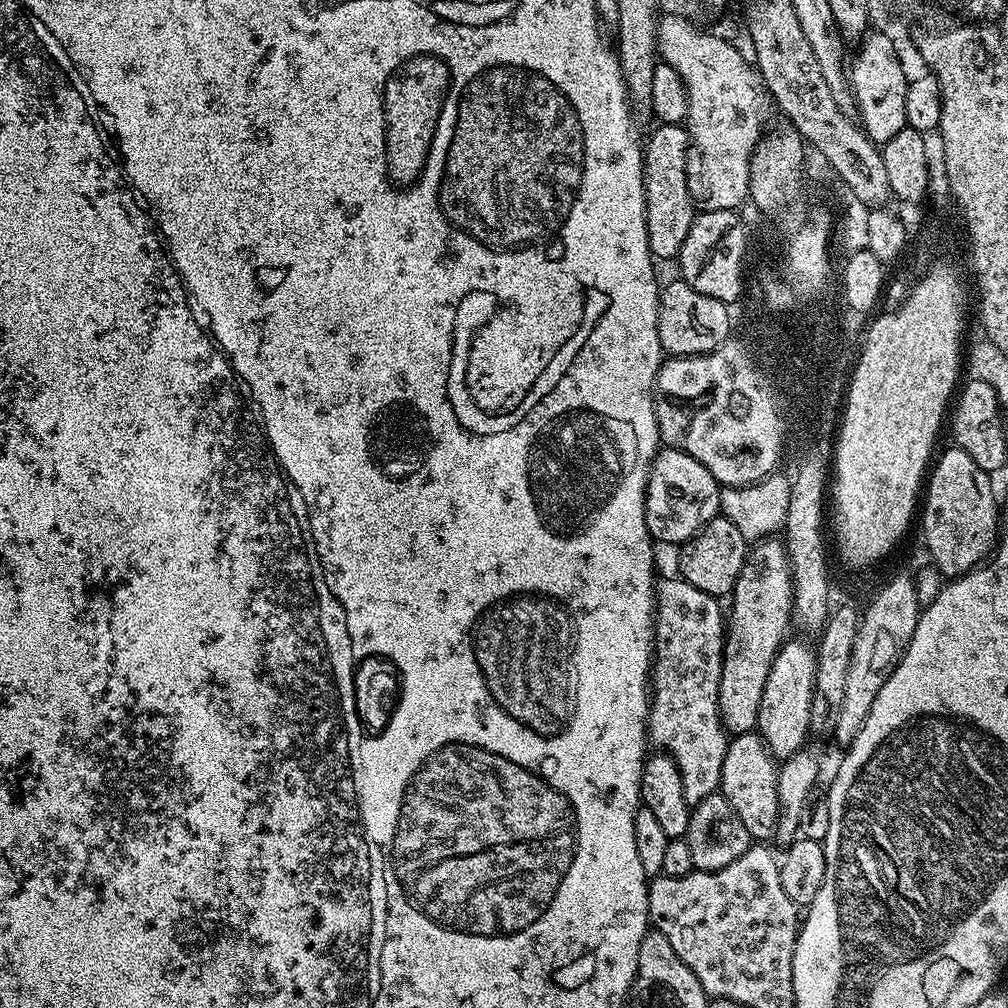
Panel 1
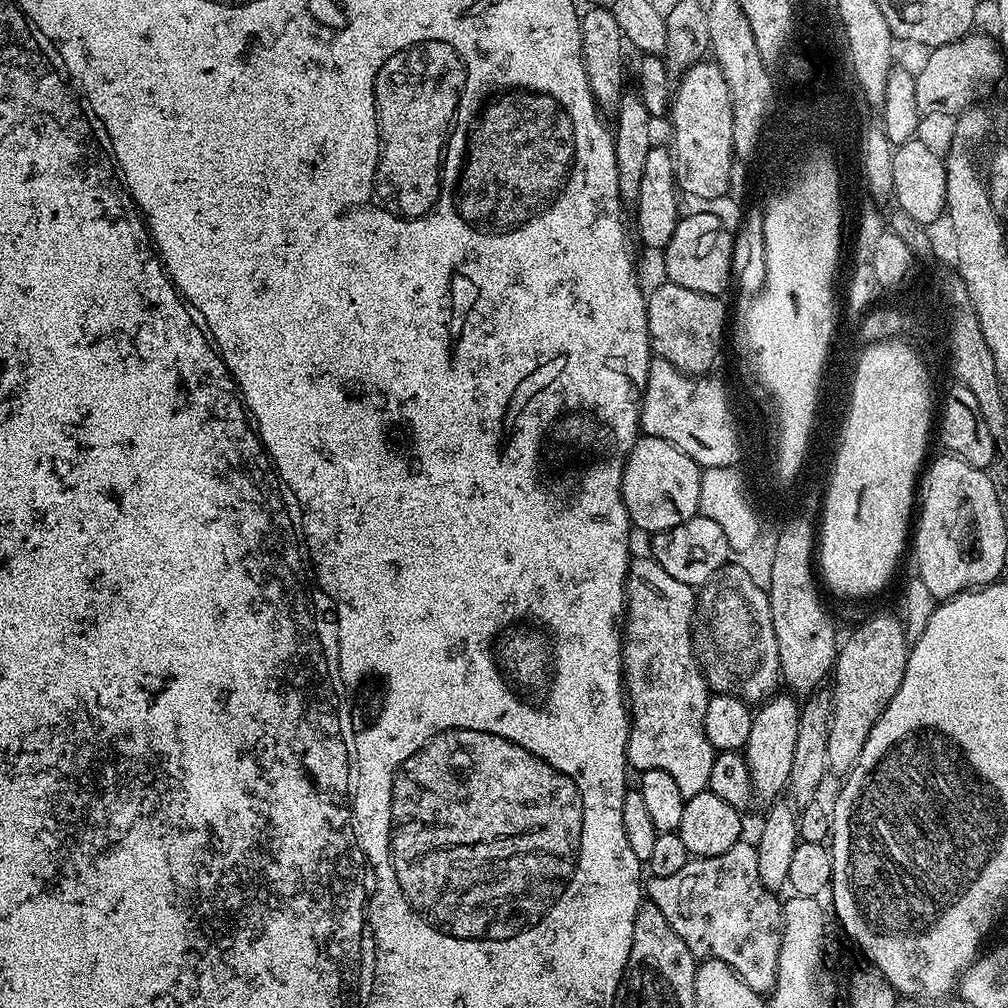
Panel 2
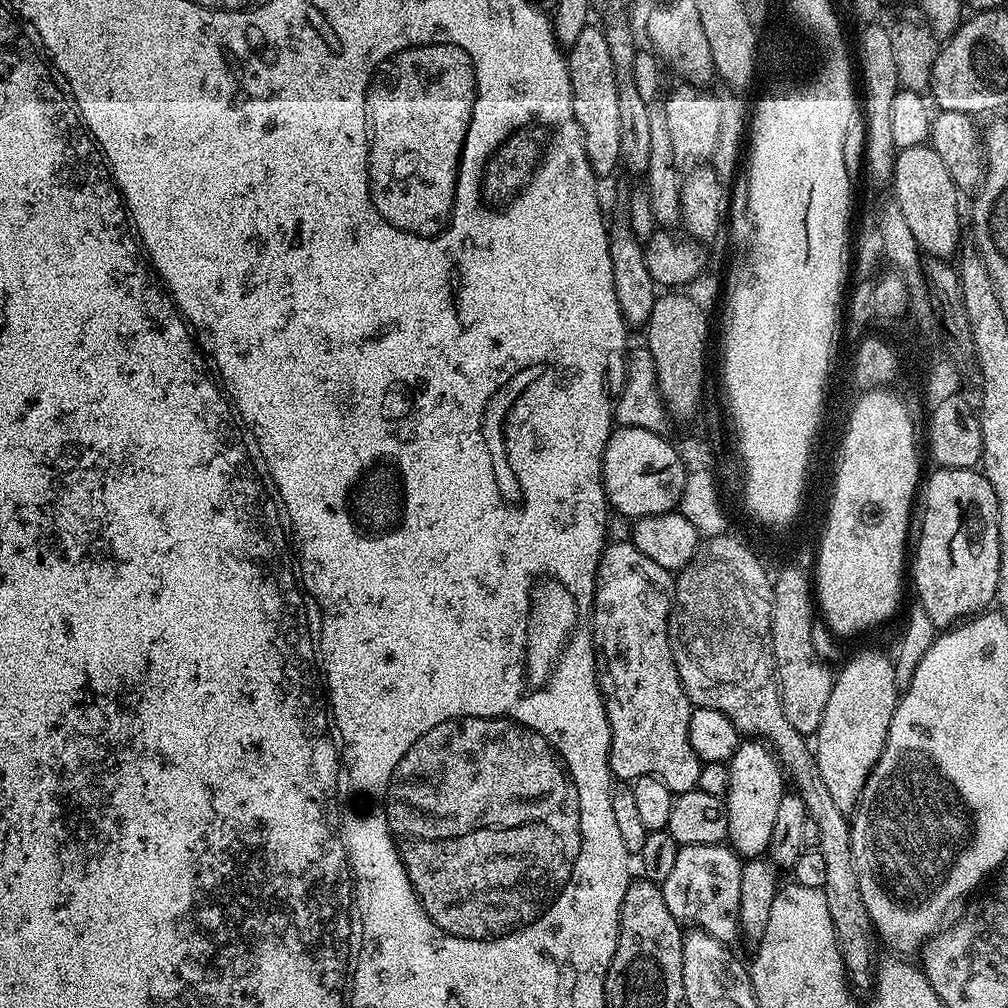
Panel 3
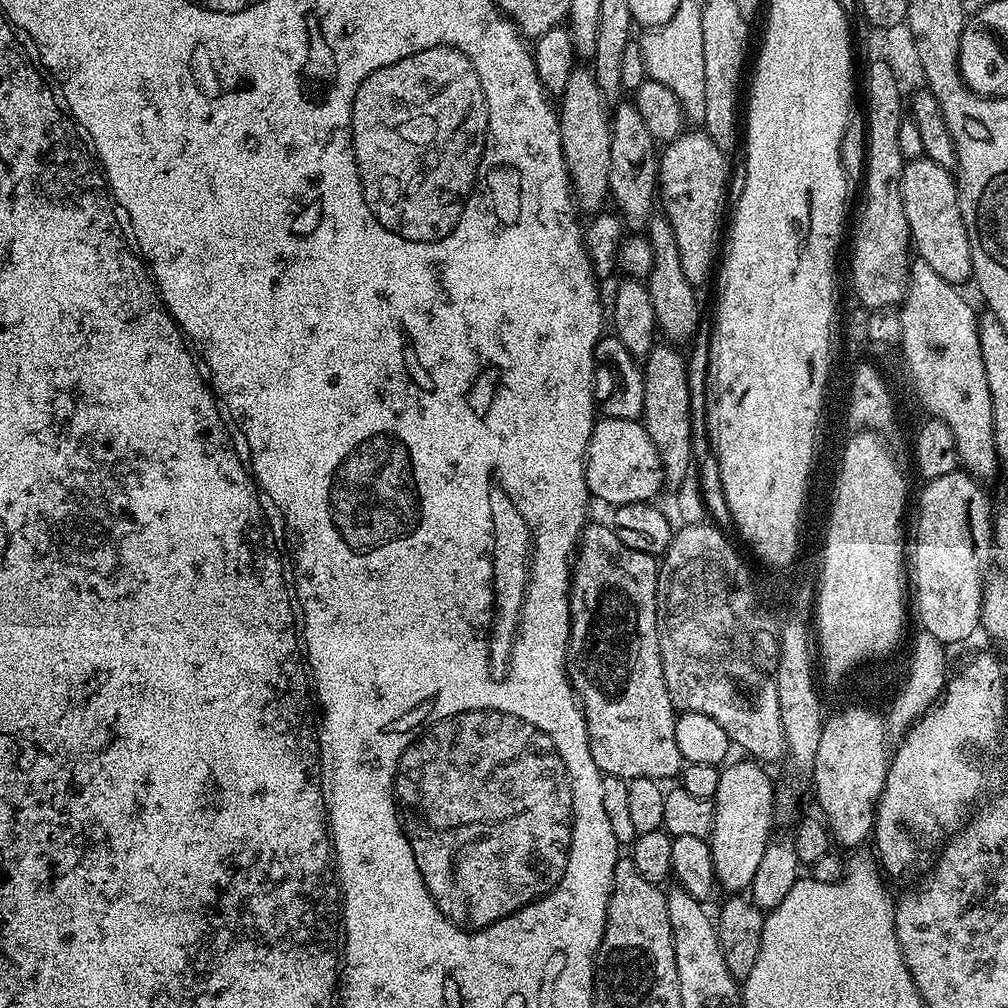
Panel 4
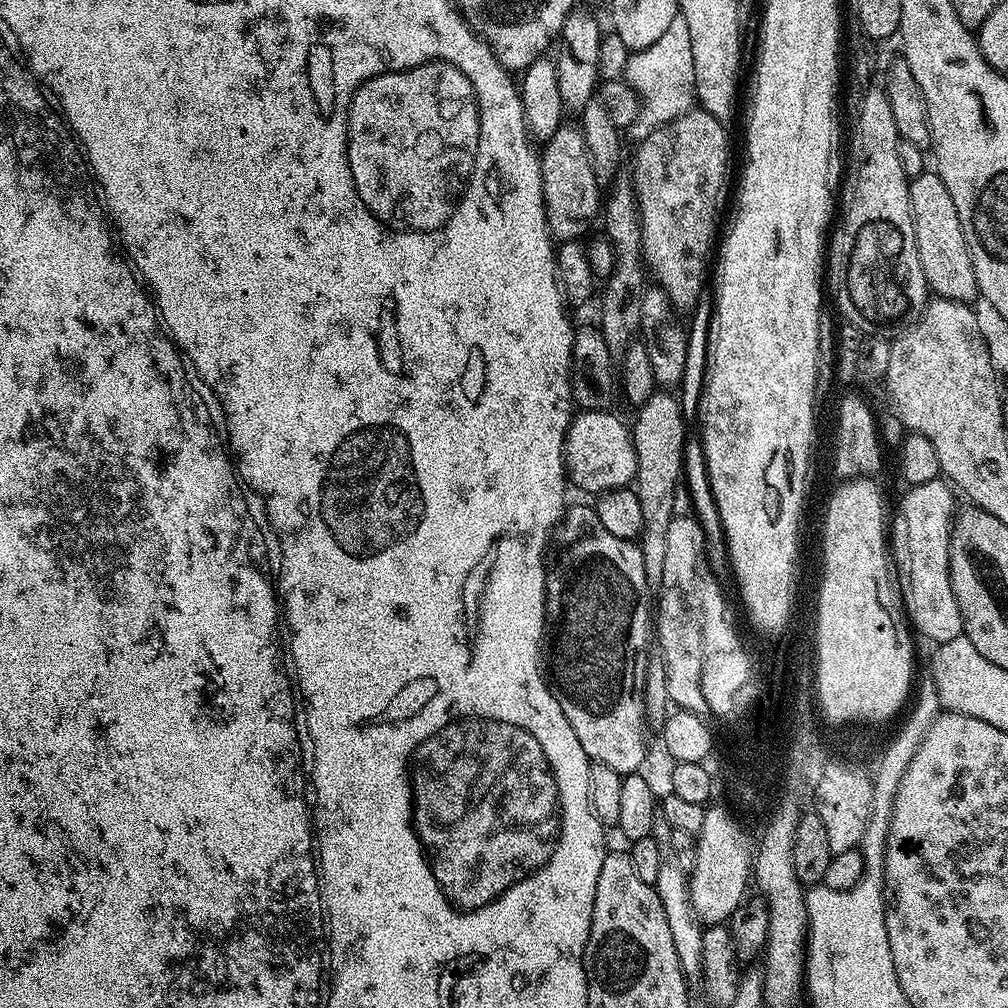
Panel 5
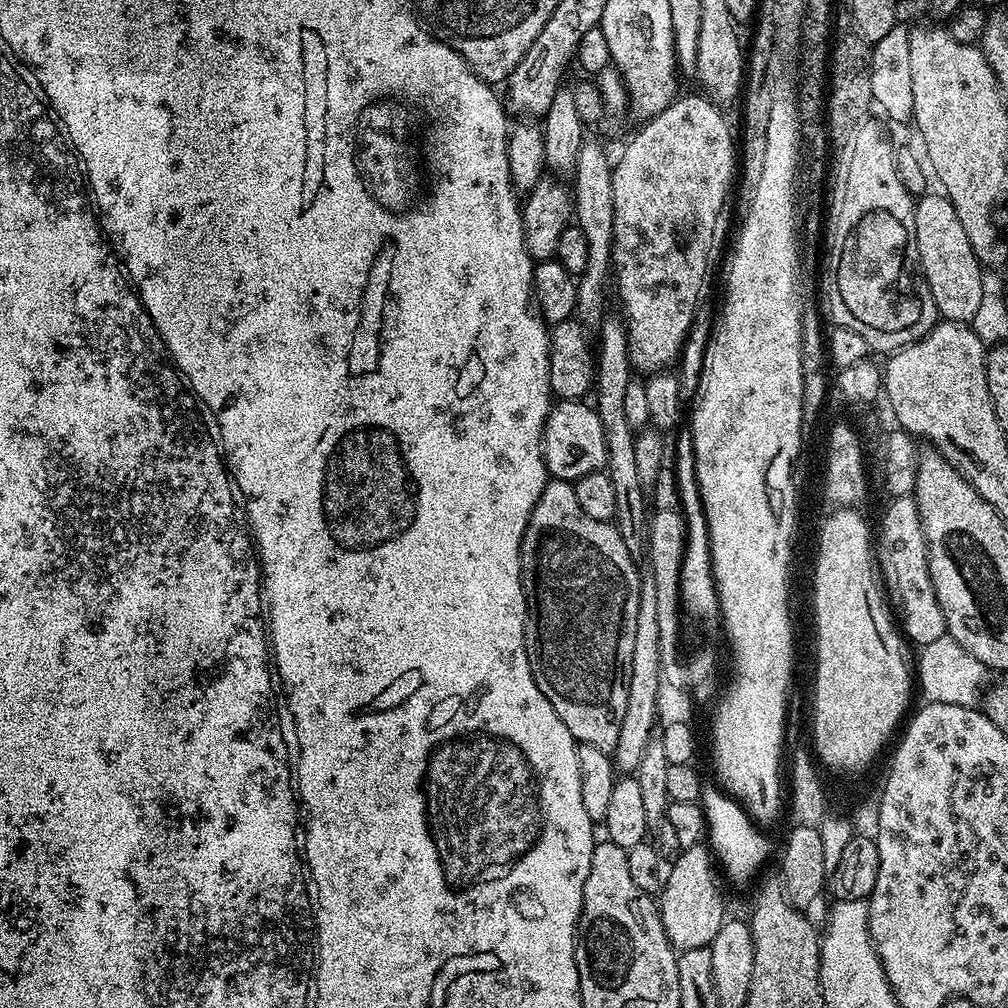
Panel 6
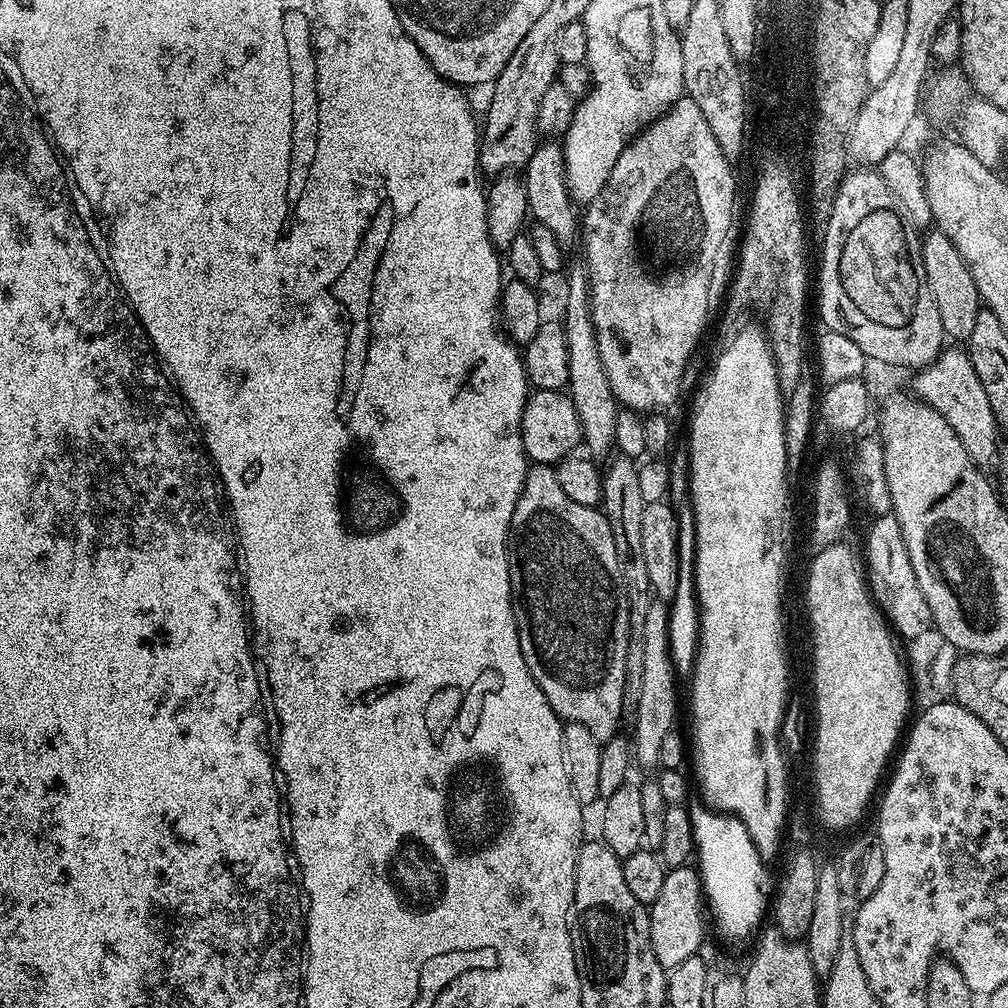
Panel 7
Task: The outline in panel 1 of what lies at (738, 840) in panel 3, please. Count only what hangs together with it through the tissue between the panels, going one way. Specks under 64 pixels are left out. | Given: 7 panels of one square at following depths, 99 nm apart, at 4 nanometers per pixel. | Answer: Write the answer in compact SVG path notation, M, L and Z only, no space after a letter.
M785 639L772 659L770 674L766 674L766 690L762 690L762 707L758 709L756 728L764 745L777 761L784 761L799 748L805 747L810 733L810 698L814 690L816 653L804 640Z

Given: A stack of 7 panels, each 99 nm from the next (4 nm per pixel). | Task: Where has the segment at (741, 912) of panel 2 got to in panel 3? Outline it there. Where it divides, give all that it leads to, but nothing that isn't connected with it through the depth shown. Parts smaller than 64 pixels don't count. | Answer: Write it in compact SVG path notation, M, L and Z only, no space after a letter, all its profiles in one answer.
M727 843L706 846L681 844L678 859L662 885L666 906L681 925L710 934L723 944L735 945L740 935L740 899L744 860Z

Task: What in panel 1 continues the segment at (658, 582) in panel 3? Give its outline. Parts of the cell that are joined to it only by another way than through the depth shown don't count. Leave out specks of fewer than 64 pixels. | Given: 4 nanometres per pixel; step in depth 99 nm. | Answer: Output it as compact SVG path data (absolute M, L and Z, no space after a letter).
M683 578L661 579L656 585L656 634L654 637L654 659L650 673L650 703L648 705L647 743L653 749L672 757L682 778L683 797L688 797L692 784L704 784L704 788L720 787L722 758L730 739L720 720L718 706L718 682L722 678L724 661L724 638L726 616L720 613L721 601L717 597L690 586Z

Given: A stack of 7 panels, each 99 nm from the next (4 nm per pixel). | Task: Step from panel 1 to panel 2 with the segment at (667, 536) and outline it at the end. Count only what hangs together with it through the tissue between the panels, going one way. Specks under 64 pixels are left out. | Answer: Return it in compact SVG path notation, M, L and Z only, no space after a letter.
M641 435L624 461L620 493L633 529L655 534L674 530L698 515L699 482L702 468L682 450L662 438Z

